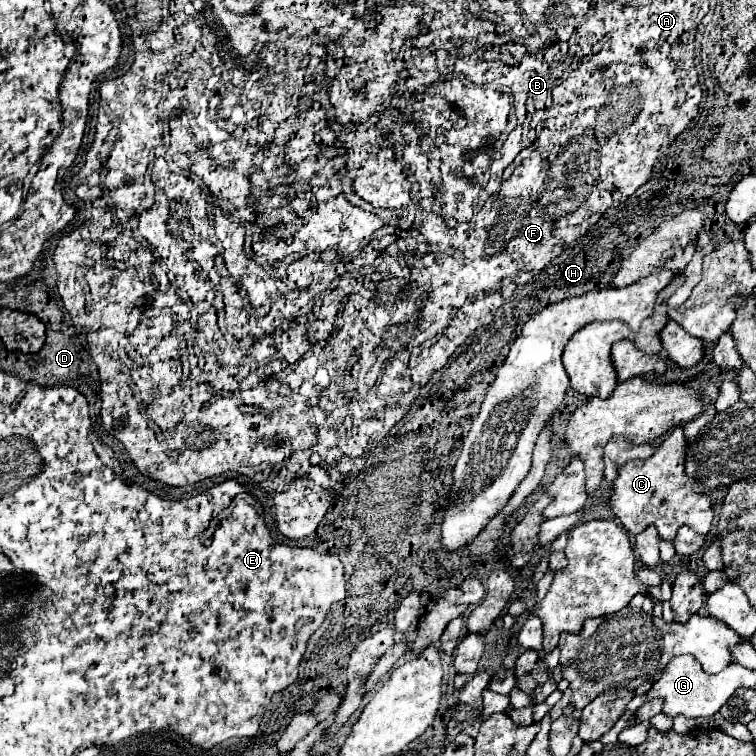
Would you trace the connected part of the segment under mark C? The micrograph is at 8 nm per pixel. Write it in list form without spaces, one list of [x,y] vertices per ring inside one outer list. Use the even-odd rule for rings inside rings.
[[[682,428],[668,432],[664,442],[656,448],[654,456],[648,460],[628,460],[624,466],[618,468],[618,476],[612,482],[612,496],[608,500],[610,510],[622,522],[622,526],[638,536],[648,526],[656,526],[658,536],[662,540],[674,542],[678,528],[690,526],[700,534],[708,534],[714,520],[714,506],[710,494],[696,486],[696,480],[686,476],[684,472],[686,462],[686,438]]]

